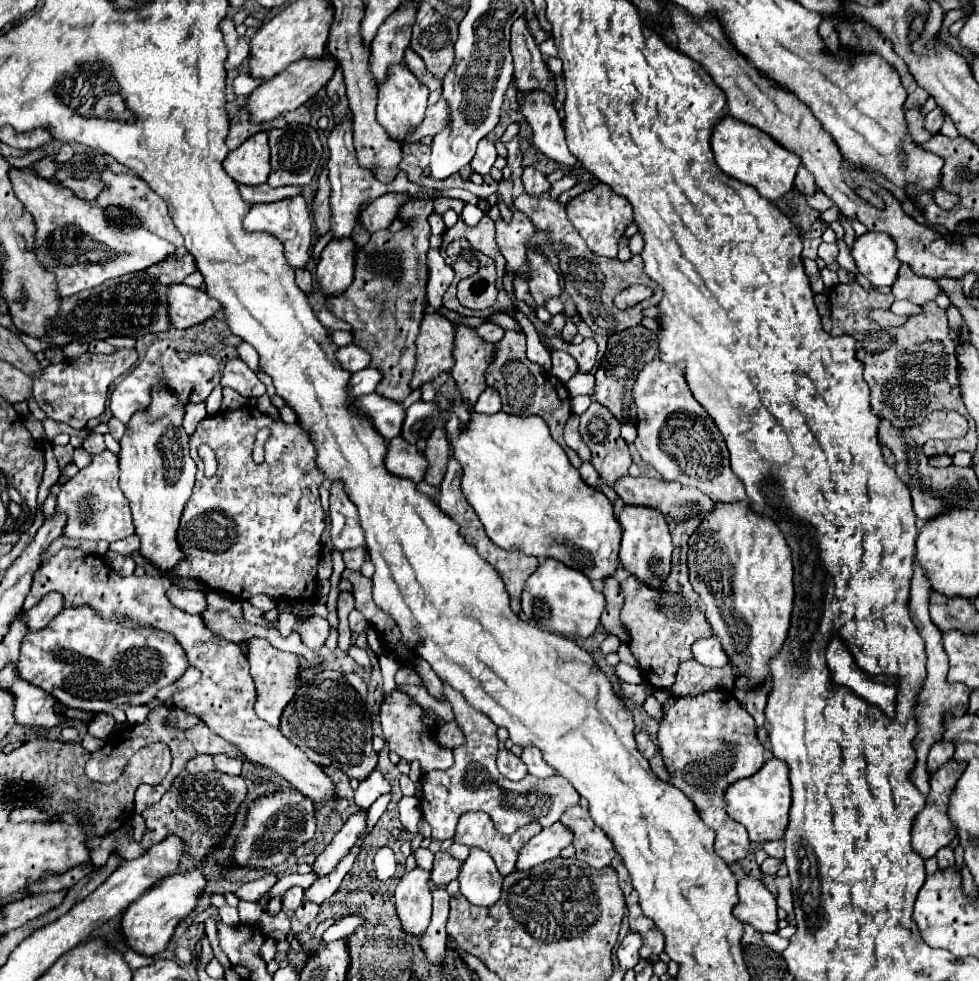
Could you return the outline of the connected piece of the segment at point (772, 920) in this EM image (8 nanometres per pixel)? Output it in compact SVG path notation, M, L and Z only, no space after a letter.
M752 875L740 879L740 901L734 907L734 915L760 933L776 931L776 899L764 883Z

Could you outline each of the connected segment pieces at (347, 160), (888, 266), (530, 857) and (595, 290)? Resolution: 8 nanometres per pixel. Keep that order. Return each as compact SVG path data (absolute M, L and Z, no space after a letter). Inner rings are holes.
M346 119L346 123L338 123L338 127L332 129L330 137L328 137L328 149L330 149L330 161L328 161L328 177L330 177L330 229L332 229L332 237L334 239L348 239L354 231L356 225L356 217L360 213L360 207L368 201L378 199L380 195L388 192L408 192L412 195L420 193L427 189L411 183L405 172L400 171L394 181L388 185L380 183L374 179L374 175L366 169L362 169L356 161L356 151L354 151L354 143L352 143L352 119Z
M864 233L856 237L850 249L858 273L876 287L890 287L896 281L900 261L896 257L894 241L882 233Z
M554 823L546 829L542 829L542 833L532 837L528 841L528 845L520 851L516 869L526 871L538 863L558 857L560 851L572 843L572 839L574 839L574 835L570 835L570 829L564 823Z
M526 193L518 197L518 207L520 211L524 211L530 221L546 231L550 235L550 241L554 245L554 253L560 261L560 271L564 275L564 285L566 285L566 293L572 299L572 303L576 305L582 321L596 333L596 335L614 335L620 333L628 327L634 327L640 323L642 319L642 309L650 307L650 305L658 305L660 297L662 297L662 289L642 271L642 257L640 255L632 255L630 261L622 263L618 259L608 259L608 257L598 257L594 255L586 241L578 235L578 231L572 227L572 223L566 217L566 205L560 201L554 201L548 197L548 193L544 193L542 197L528 197ZM632 285L646 285L654 291L654 295L650 299L644 299L638 305L632 305L628 309L618 309L614 305L614 297L618 293L622 293L624 289L632 287Z

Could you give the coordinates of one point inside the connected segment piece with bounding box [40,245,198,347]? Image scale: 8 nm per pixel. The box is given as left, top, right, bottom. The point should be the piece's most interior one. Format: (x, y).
(135, 304)

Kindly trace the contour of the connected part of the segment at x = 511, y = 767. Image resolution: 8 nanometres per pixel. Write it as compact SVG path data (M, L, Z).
M500 749L498 753L498 771L512 779L512 781L520 781L526 777L526 763L522 763L522 759L518 755L514 755L510 749Z

